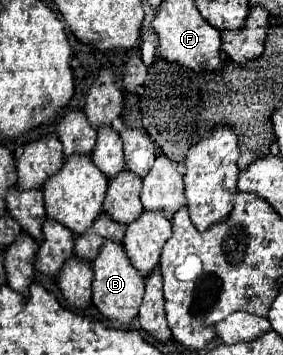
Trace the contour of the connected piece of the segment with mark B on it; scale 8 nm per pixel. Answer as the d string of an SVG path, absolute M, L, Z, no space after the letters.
M106 241L102 245L100 255L94 259L92 269L94 269L92 303L98 307L98 311L108 321L114 321L118 325L128 325L138 315L138 307L140 307L142 295L144 295L144 279L128 261L128 255L124 253L122 245L118 245L114 241Z

